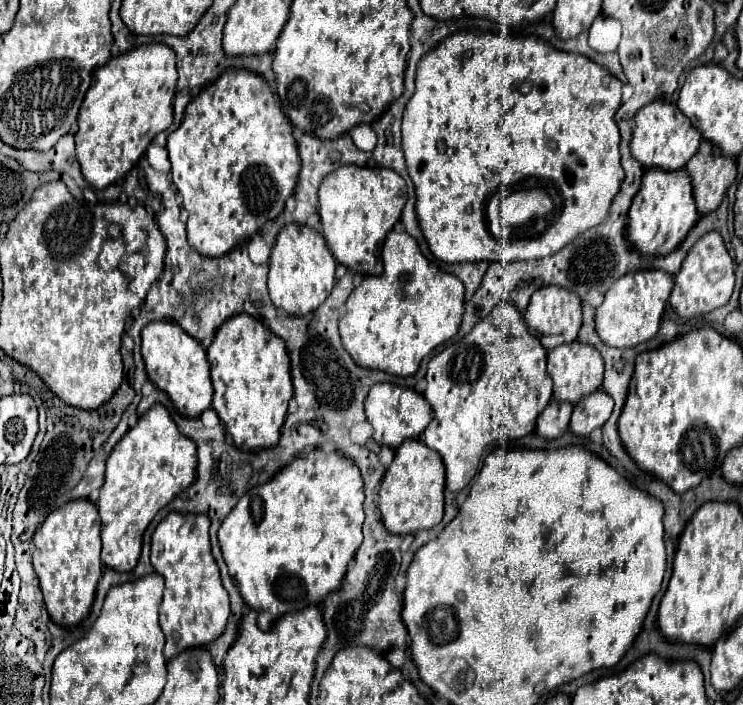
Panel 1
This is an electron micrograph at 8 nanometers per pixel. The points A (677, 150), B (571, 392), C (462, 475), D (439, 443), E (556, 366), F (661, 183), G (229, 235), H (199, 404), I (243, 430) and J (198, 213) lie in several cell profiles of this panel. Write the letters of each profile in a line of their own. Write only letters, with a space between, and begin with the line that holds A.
A
B E
C D
F
G J
H
I

